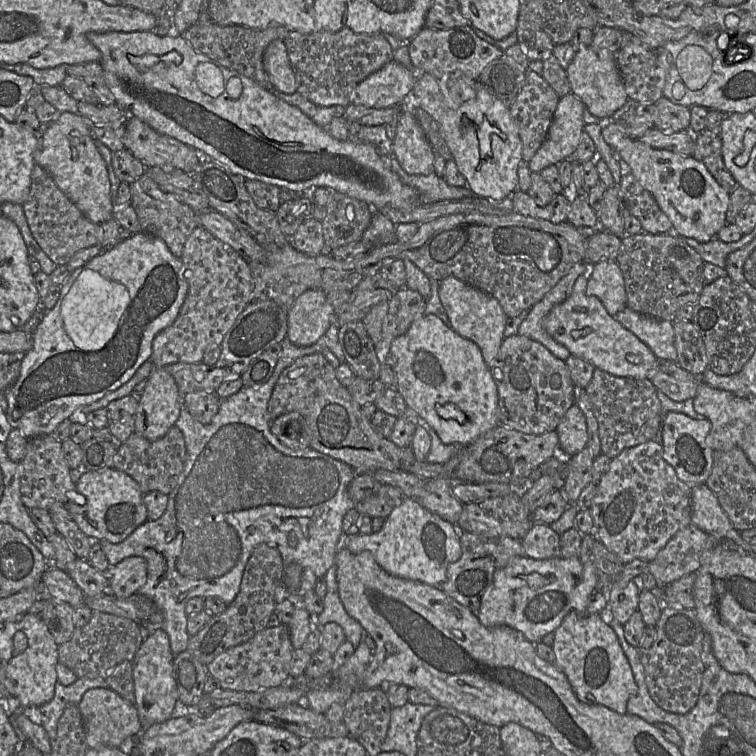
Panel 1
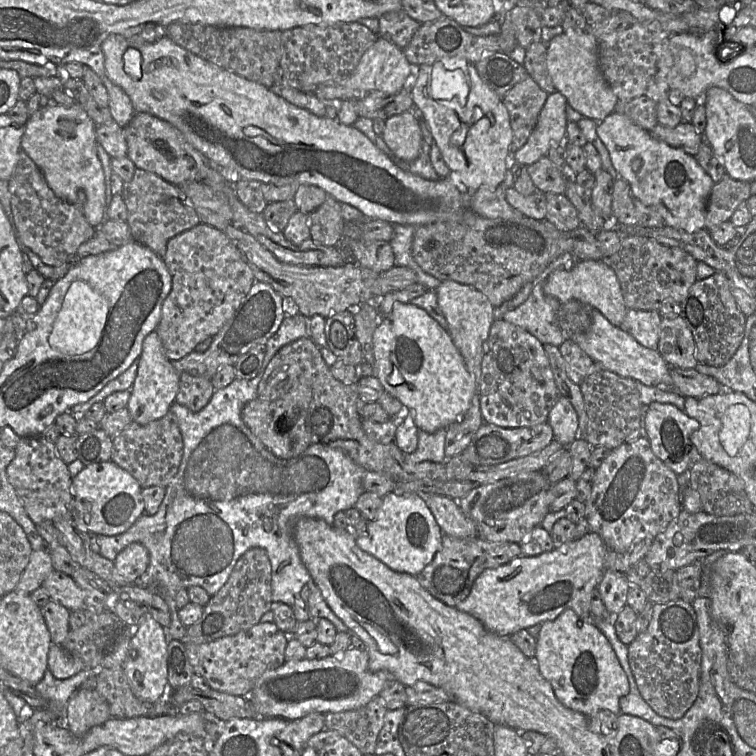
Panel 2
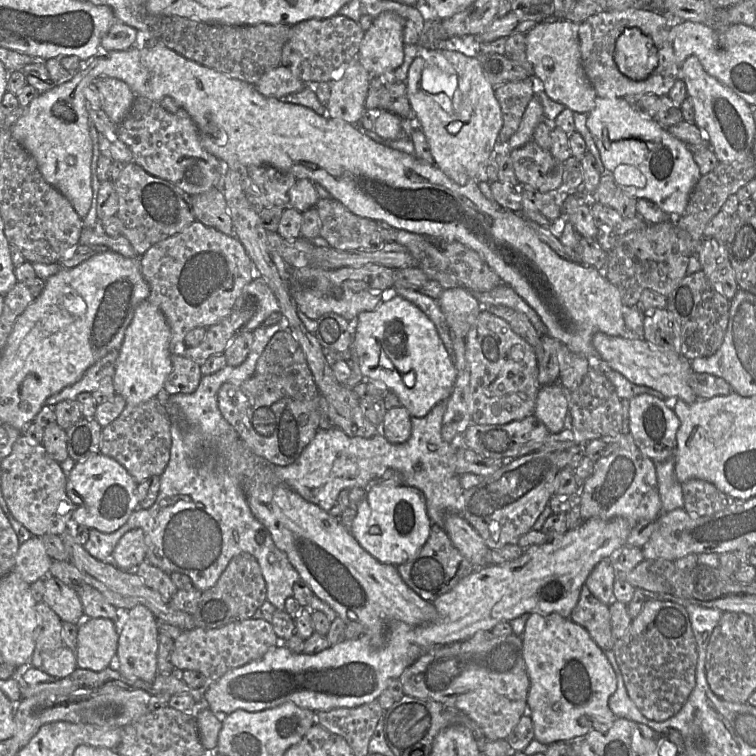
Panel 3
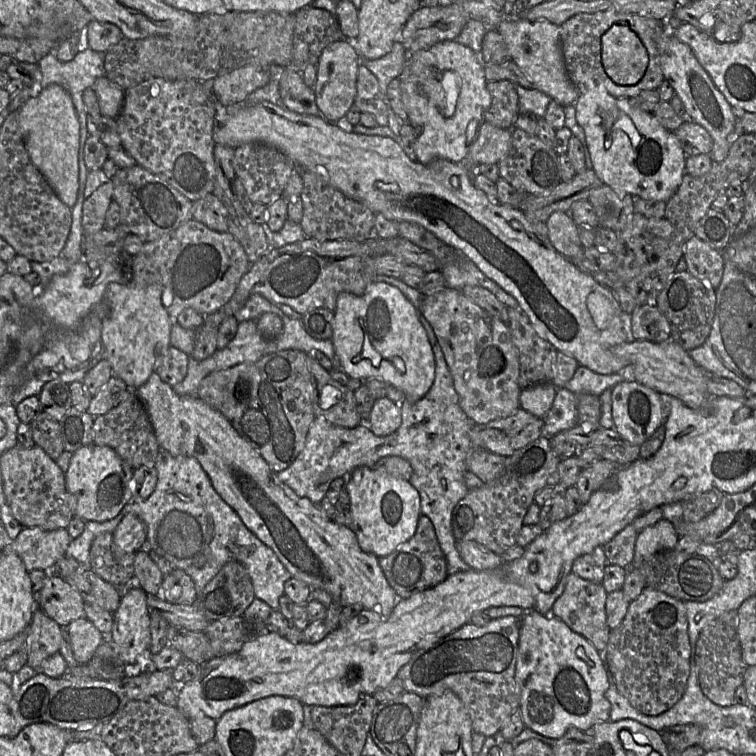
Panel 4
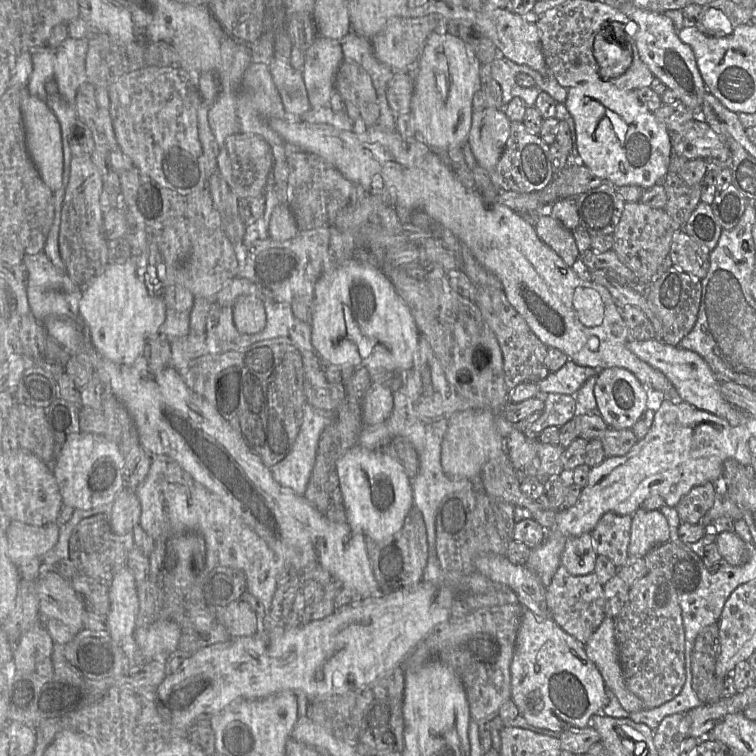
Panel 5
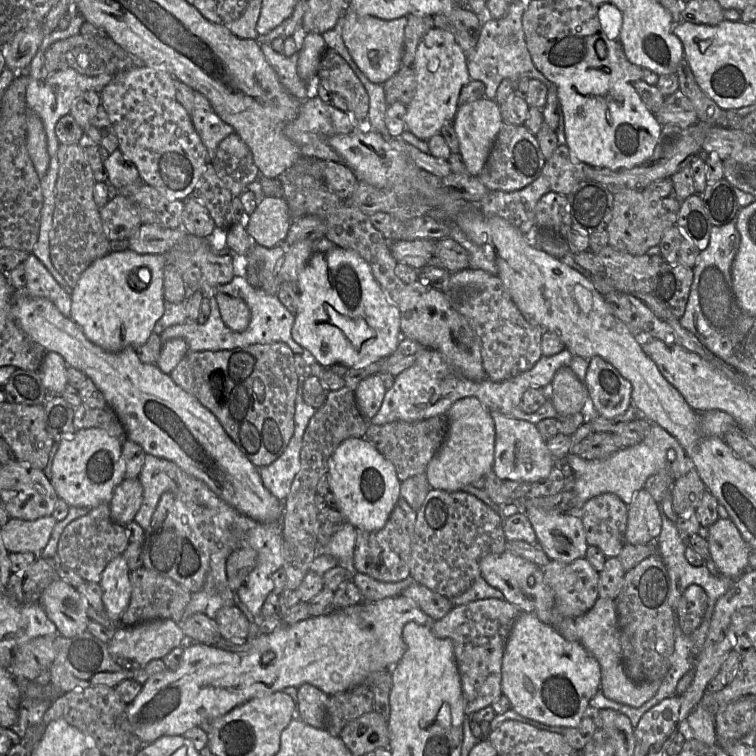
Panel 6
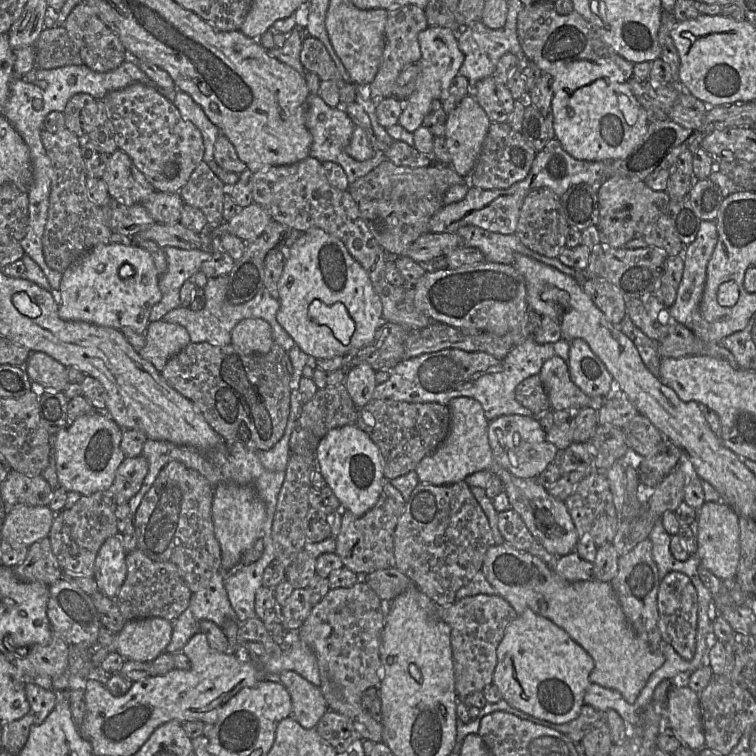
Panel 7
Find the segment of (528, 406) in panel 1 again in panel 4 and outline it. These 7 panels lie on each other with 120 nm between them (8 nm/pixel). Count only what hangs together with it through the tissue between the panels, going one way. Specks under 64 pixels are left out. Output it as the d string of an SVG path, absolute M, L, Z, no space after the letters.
M445 287L423 295L420 315L431 325L452 375L459 405L472 423L485 424L519 409L519 360L507 326L460 290Z

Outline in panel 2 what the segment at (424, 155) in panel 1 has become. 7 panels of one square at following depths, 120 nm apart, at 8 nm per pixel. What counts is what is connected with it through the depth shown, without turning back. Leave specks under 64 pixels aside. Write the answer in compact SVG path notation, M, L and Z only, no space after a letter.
M416 108L385 120L382 138L398 158L417 159L422 152L423 137Z

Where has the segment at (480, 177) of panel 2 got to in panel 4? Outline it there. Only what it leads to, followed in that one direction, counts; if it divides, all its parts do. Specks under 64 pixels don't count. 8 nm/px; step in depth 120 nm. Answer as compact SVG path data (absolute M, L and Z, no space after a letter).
M447 40L408 55L402 93L409 121L415 129L417 161L430 164L444 159L464 160L491 105L485 65L479 54L457 40Z

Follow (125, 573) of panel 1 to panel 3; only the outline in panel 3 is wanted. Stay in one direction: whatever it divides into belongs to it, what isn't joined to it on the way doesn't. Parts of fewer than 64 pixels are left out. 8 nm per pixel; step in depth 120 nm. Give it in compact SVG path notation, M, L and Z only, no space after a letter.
M135 528L127 531L117 542L113 552L113 565L123 571L132 571L146 560L147 546L144 531Z

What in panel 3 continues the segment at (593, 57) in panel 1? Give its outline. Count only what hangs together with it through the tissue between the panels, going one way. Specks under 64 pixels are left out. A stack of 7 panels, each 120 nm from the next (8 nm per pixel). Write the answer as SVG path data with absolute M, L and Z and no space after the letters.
M547 19L537 23L525 33L526 54L533 66L534 77L540 80L550 99L574 112L588 114L595 107L597 93L582 67L578 26L566 19Z

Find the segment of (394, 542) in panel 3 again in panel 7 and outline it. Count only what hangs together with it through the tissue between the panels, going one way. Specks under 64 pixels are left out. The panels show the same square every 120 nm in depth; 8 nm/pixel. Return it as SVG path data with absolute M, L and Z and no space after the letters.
M346 425L329 431L319 441L315 457L317 470L339 500L341 512L362 516L376 504L386 482L382 459L376 444L357 425Z

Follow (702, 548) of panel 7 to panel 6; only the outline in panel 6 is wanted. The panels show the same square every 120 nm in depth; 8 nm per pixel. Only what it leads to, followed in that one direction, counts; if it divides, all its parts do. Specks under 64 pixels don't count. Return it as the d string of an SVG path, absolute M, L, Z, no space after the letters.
M719 518L708 528L710 559L719 574L735 579L748 569L751 549L731 519Z

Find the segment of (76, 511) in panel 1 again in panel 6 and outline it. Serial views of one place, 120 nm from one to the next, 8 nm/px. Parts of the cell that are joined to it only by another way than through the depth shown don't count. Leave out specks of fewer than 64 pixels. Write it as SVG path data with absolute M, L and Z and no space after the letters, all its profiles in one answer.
M101 428L76 430L73 434L65 434L59 443L53 462L51 484L59 498L69 506L94 508L100 504L109 504L114 489L124 479L124 461L122 458L122 441L111 436Z

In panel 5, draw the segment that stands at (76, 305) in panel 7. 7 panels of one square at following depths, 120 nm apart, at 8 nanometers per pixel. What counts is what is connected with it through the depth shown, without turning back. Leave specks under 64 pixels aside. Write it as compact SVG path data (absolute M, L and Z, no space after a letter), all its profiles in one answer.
M134 254L124 263L110 263L98 278L83 287L79 310L88 326L92 344L101 356L118 364L131 365L143 355L146 343L160 335L160 327L166 319L166 302L163 295L158 295L159 288L159 282L154 285L146 274L143 277Z

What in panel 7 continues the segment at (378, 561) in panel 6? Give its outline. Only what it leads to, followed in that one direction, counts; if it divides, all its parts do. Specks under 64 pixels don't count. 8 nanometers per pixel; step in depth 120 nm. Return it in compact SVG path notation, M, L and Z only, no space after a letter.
M386 481L376 504L362 516L342 511L341 527L335 538L335 554L344 567L357 575L367 575L379 569L394 568L394 531L405 511L406 502L401 493Z

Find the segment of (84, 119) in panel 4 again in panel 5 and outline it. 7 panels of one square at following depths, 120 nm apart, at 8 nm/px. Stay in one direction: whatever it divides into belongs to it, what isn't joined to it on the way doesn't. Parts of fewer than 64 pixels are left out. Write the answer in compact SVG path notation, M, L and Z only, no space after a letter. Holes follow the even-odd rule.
M68 37L57 48L50 48L47 44L32 51L33 71L27 83L29 94L44 101L56 115L62 132L62 138L69 138L75 122L77 121L76 95L78 88L89 83L86 74L85 61L88 49L86 38L73 39ZM54 80L58 93L48 94L45 83Z

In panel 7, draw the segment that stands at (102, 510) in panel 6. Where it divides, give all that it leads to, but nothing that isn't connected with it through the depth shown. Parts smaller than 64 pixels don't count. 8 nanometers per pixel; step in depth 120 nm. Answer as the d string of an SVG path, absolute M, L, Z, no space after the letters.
M110 487L108 491L96 492L88 496L83 495L71 508L55 513L48 538L53 554L63 572L82 577L94 576L95 559L100 547L107 538L117 536L119 533L115 517L116 506Z

